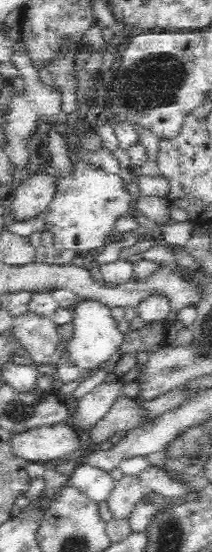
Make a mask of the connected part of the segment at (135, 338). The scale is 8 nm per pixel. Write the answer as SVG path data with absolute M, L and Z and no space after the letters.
M156 321L145 323L139 329L130 329L128 334L122 335L122 342L118 350L120 356L123 356L125 352L154 354L154 352L162 350L167 339L167 331L164 325L165 321Z

